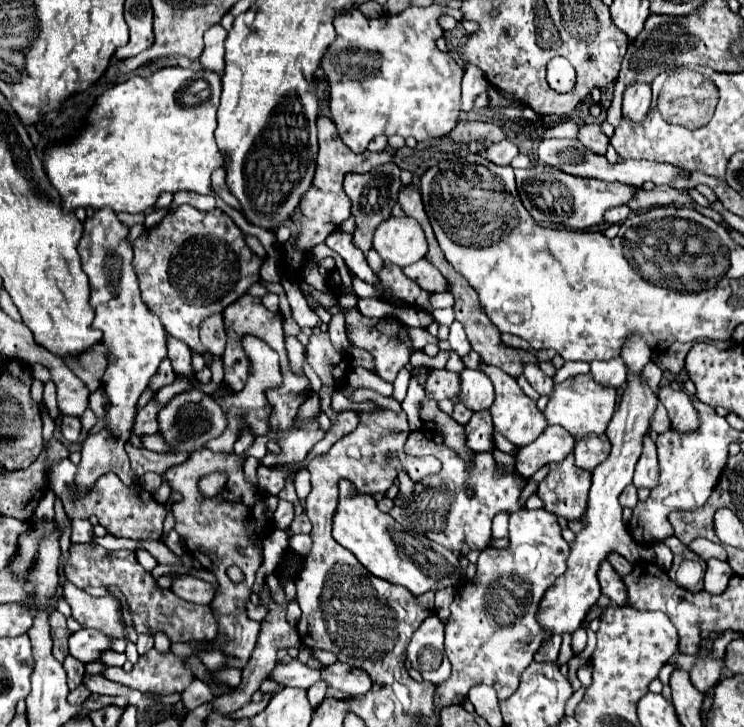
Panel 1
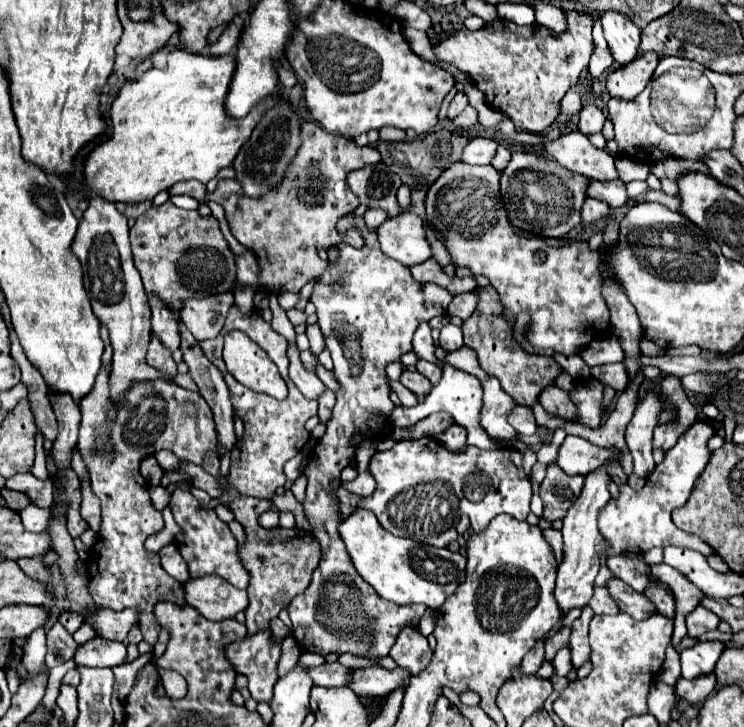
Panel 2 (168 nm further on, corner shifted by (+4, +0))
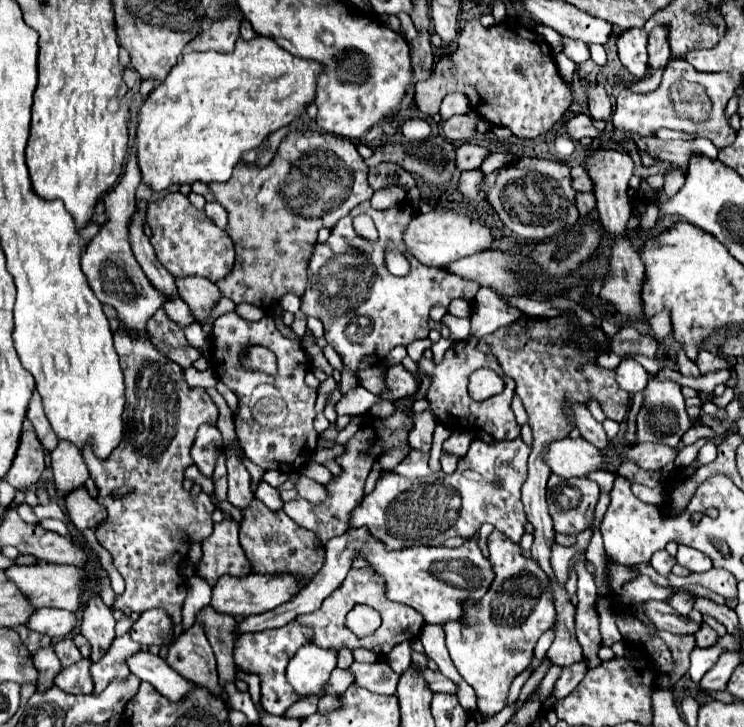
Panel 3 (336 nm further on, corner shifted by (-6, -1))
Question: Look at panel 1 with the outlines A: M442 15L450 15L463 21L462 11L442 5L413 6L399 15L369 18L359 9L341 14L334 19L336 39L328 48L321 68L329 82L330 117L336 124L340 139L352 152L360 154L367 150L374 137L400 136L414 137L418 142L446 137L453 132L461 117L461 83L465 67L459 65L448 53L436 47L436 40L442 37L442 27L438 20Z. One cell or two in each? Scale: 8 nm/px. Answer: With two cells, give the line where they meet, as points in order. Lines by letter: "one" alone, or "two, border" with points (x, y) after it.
A: one

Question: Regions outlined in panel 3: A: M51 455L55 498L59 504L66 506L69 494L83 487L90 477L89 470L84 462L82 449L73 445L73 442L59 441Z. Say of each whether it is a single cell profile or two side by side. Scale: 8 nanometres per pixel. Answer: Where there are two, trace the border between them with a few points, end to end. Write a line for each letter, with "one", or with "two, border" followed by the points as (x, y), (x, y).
A: one

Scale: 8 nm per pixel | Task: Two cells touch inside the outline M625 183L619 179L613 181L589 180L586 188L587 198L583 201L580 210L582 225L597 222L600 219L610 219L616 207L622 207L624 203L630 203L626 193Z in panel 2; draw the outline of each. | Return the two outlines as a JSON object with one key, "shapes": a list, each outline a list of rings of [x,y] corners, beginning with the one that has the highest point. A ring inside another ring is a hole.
{"shapes":[[[[619,179],[613,181],[589,180],[586,195],[604,201],[612,208],[612,211],[616,212],[616,207],[622,207],[626,202],[630,203],[626,190],[625,183]]],[[[587,196],[585,201],[583,201],[580,214],[582,225],[587,226],[600,219],[610,219],[613,215],[613,211],[607,203],[604,203],[604,201]]]]}

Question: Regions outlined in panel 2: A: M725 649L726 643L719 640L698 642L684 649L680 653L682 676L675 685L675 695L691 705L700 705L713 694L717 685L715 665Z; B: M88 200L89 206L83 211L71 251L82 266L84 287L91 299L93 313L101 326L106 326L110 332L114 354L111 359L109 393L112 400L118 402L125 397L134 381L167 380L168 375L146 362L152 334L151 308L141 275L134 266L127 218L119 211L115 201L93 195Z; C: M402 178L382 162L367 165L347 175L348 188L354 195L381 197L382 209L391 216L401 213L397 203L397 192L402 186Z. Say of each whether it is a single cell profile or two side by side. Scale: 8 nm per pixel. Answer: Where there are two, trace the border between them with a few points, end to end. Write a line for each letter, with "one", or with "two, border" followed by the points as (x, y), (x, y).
A: two, border (713, 672), (688, 679), (681, 676)
B: one
C: one

